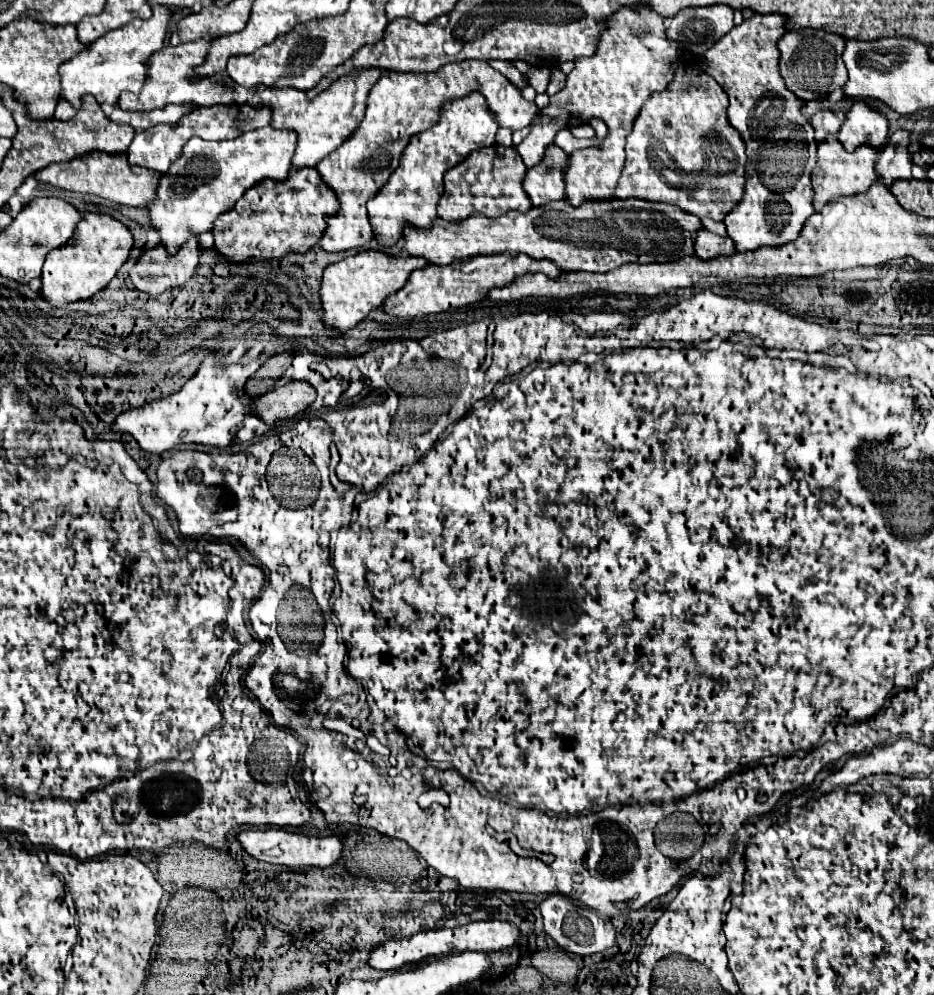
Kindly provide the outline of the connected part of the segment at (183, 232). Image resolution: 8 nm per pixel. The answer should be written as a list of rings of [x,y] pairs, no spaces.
[[[260,127],[232,141],[204,141],[192,137],[182,155],[172,163],[160,181],[158,199],[148,205],[152,225],[160,231],[160,241],[174,253],[186,243],[188,233],[210,231],[218,215],[230,211],[236,201],[262,179],[286,179],[292,169],[296,133],[292,129]]]

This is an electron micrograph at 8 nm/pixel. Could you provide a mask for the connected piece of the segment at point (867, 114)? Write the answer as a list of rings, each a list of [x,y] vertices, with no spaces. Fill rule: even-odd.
[[[854,101],[846,121],[838,131],[838,139],[846,151],[854,151],[858,145],[884,145],[888,137],[888,119],[882,111],[870,107],[866,101]]]

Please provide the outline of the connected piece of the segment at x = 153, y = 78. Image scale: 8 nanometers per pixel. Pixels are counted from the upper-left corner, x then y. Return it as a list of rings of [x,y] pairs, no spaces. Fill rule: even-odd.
[[[184,43],[184,45],[168,45],[160,51],[156,51],[156,55],[152,55],[152,59],[148,59],[148,79],[142,87],[142,91],[136,93],[122,93],[118,105],[124,111],[152,111],[156,107],[164,107],[164,105],[184,105],[184,103],[194,103],[196,107],[214,107],[214,105],[234,105],[236,103],[236,83],[232,83],[232,79],[228,79],[226,71],[220,71],[220,75],[212,75],[208,79],[196,75],[196,67],[200,67],[206,59],[206,51],[202,49],[204,43],[200,45],[194,43]]]

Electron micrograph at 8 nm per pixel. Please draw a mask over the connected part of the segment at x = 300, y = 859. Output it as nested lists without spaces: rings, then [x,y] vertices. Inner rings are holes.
[[[248,829],[238,835],[238,841],[246,849],[246,853],[252,855],[254,859],[276,863],[276,865],[286,865],[286,867],[320,867],[320,869],[336,865],[342,857],[342,847],[344,847],[342,839],[338,839],[336,835],[308,837],[300,833],[288,833],[284,829],[264,829],[264,831]]]

